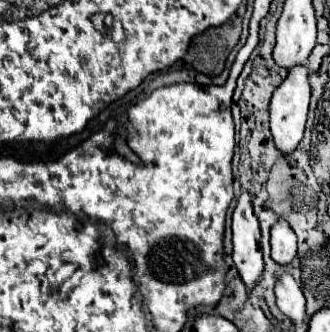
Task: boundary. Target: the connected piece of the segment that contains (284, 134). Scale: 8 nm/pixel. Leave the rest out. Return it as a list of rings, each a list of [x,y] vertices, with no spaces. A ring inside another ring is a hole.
[[[297,66],[289,70],[285,82],[273,92],[271,98],[271,134],[275,148],[281,154],[291,154],[303,138],[307,108],[311,98],[307,66]]]

